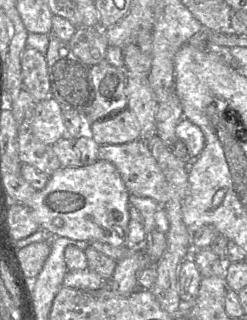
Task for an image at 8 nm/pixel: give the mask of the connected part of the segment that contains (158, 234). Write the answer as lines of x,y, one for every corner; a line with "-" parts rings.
130,194
129,202
142,215
146,234
142,246
134,248
142,249
148,256
149,263
155,266
167,245
169,230
167,215
154,199

